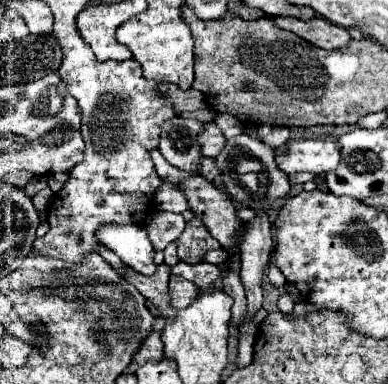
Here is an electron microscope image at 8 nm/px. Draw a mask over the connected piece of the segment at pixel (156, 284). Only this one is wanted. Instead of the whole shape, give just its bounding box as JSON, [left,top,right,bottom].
[126,264,174,318]

